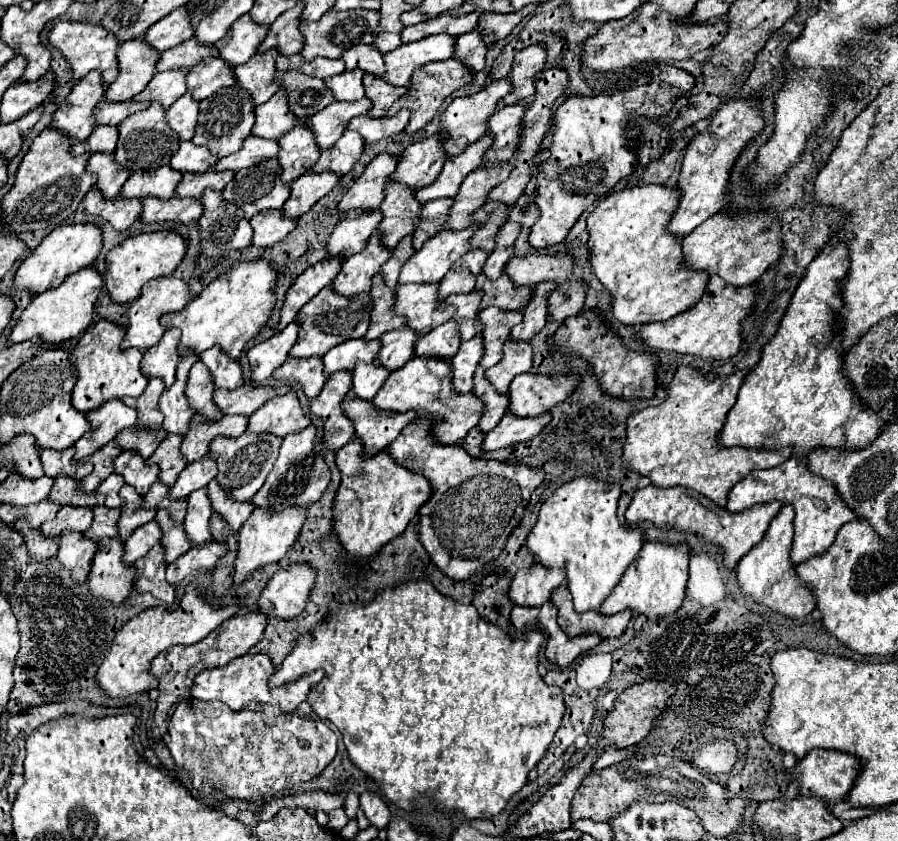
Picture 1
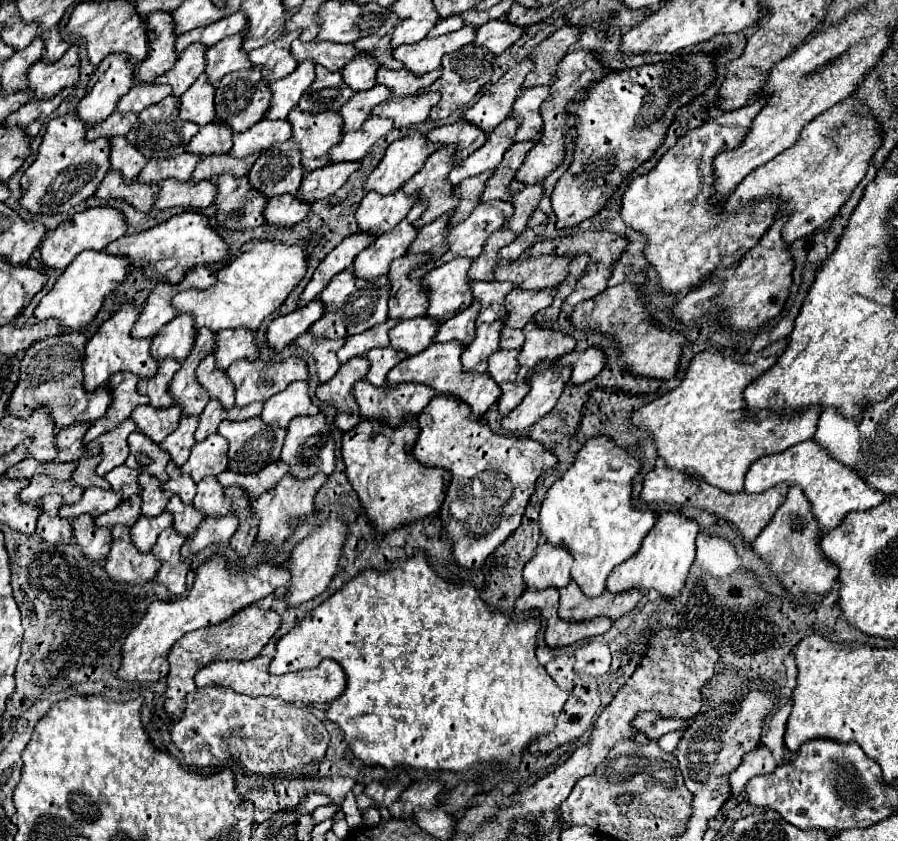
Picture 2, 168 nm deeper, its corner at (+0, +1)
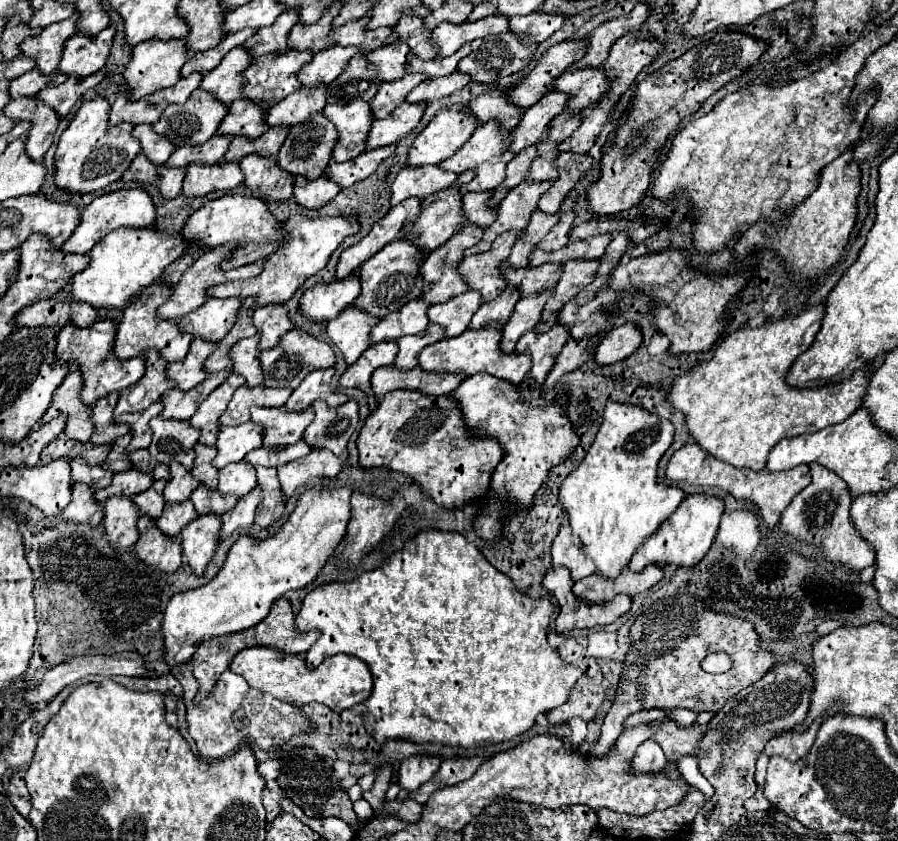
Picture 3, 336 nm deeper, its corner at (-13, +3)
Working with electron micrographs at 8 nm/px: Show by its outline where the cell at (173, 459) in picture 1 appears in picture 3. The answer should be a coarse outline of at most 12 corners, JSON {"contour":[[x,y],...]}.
{"contour":[[229,377],[191,417],[199,441],[215,445],[219,417],[245,379]]}

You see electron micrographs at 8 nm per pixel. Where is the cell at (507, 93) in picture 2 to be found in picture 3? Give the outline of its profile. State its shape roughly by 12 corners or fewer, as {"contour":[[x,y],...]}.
{"contour":[[587,39],[553,45],[509,89],[517,107],[553,91],[555,79],[585,57]]}

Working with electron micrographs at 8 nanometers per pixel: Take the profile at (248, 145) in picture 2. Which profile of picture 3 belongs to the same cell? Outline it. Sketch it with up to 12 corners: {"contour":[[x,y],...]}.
{"contour":[[301,85],[269,109],[267,127],[321,111],[327,85]]}

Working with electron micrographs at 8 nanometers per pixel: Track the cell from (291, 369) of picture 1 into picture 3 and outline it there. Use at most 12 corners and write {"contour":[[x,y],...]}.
{"contour":[[345,307],[329,321],[327,335],[353,365],[369,347],[381,321]]}

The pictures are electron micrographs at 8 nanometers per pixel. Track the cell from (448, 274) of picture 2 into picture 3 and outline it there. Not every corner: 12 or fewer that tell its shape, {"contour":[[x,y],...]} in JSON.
{"contour":[[525,231],[503,233],[465,257],[459,273],[485,303],[505,291],[501,265]]}

